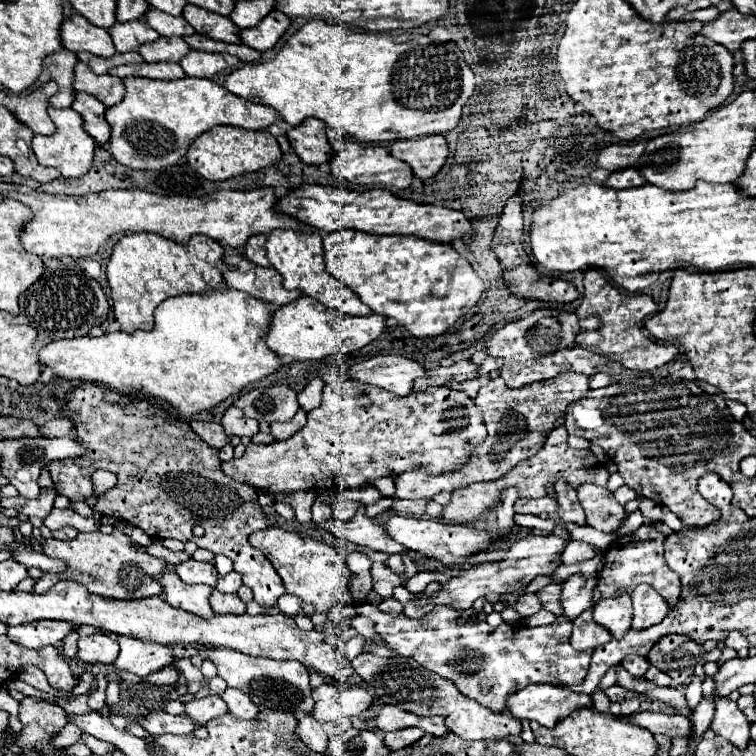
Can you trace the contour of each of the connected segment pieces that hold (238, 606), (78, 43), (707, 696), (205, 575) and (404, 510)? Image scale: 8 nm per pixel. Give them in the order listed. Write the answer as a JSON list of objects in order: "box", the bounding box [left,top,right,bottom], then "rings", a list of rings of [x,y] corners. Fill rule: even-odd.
[{"box":[212,589,246,615],"rings":[[[216,589],[212,591],[212,609],[214,609],[214,613],[236,613],[236,615],[246,611],[244,603],[240,601],[240,597],[236,593],[232,593],[232,595],[224,593],[222,595]]]},{"box":[60,13,116,57],"rings":[[[74,13],[70,19],[62,23],[60,37],[62,37],[64,49],[74,51],[74,53],[88,51],[100,57],[112,57],[116,53],[108,31],[92,25],[88,19],[84,19],[78,13]]]},{"box":[690,677,714,743],"rings":[[[706,677],[706,681],[702,683],[702,691],[704,691],[704,697],[690,717],[692,729],[694,729],[694,735],[692,735],[690,743],[702,741],[702,733],[710,727],[712,717],[714,717],[714,681],[710,677]]]},{"box":[176,559,218,587],"rings":[[[188,559],[186,563],[180,563],[176,565],[176,573],[180,575],[180,579],[184,583],[204,583],[204,585],[210,585],[210,587],[216,587],[216,581],[218,581],[218,573],[214,569],[214,565],[210,563],[198,563],[194,559]]]},{"box":[390,499,426,517],"rings":[[[398,499],[390,510],[400,515],[408,515],[408,517],[422,517],[426,513],[426,501],[424,499]]]}]

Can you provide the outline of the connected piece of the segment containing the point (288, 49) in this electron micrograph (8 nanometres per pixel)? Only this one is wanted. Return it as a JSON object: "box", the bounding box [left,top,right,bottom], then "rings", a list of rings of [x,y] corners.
{"box":[222,19,474,143],"rings":[[[310,19],[286,41],[274,59],[234,69],[222,85],[238,97],[276,109],[292,127],[300,125],[306,117],[316,117],[326,125],[336,127],[340,133],[356,137],[360,143],[374,143],[416,139],[454,129],[460,121],[464,103],[474,91],[474,73],[466,65],[456,43],[410,45],[402,43],[392,33],[376,35],[354,30],[346,24]]]}

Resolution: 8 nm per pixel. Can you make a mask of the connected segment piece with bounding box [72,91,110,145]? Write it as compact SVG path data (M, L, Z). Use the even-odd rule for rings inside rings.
M76 91L72 109L82 117L84 121L84 131L98 143L104 145L110 139L110 125L104 119L106 107L94 99L94 95L80 93Z

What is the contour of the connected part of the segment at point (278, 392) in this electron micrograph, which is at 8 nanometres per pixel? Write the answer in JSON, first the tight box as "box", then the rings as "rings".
{"box":[234,385,298,421],"rings":[[[274,385],[274,387],[258,387],[242,395],[234,401],[238,409],[244,411],[246,417],[252,417],[256,421],[288,421],[298,411],[296,393],[286,385]]]}

